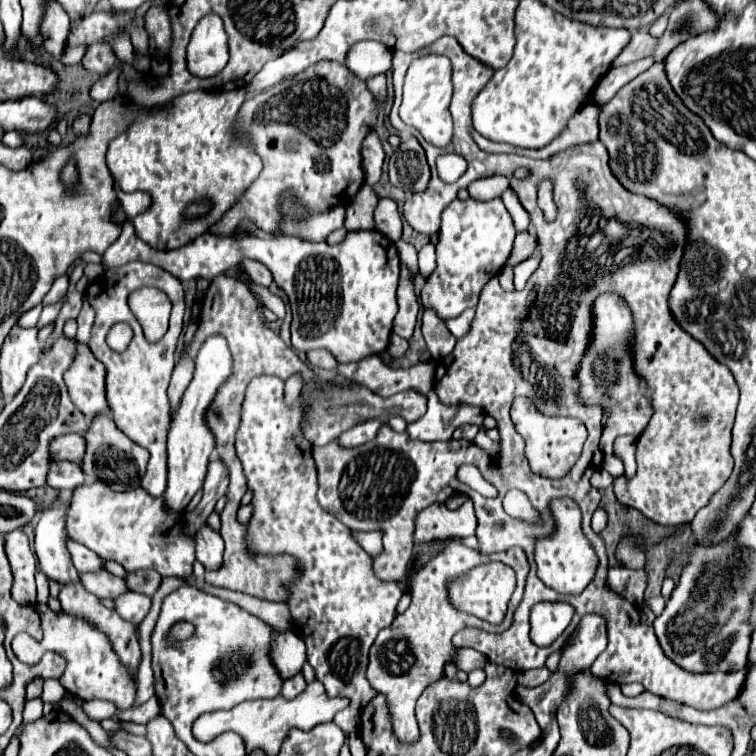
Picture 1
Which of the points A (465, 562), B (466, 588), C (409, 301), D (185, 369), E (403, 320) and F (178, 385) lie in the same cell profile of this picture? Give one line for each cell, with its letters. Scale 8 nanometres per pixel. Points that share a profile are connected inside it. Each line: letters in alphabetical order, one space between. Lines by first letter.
A
B
C E
D F

